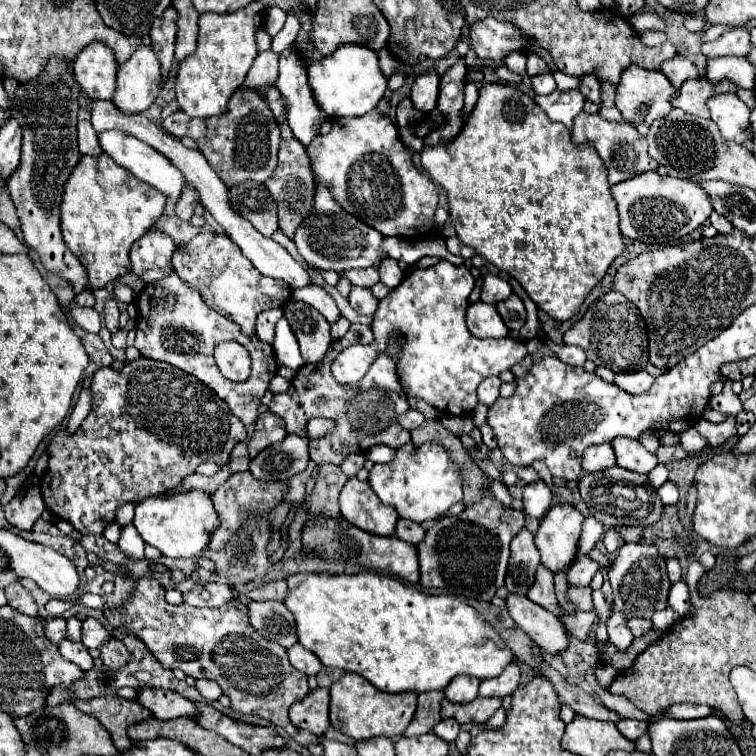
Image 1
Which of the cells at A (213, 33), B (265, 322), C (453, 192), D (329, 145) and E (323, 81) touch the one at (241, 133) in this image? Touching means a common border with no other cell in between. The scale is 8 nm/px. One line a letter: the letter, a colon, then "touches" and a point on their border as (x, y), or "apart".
A: touches (209, 116)
B: apart
C: apart
D: apart
E: apart

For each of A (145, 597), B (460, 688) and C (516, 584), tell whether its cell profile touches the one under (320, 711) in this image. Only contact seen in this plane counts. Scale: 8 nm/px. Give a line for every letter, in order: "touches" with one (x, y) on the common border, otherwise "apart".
A: touches (294, 724)
B: apart
C: apart

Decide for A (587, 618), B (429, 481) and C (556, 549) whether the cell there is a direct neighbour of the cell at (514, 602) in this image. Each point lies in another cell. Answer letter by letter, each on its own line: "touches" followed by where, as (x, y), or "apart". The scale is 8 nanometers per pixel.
A: touches (564, 626)
B: apart
C: apart

